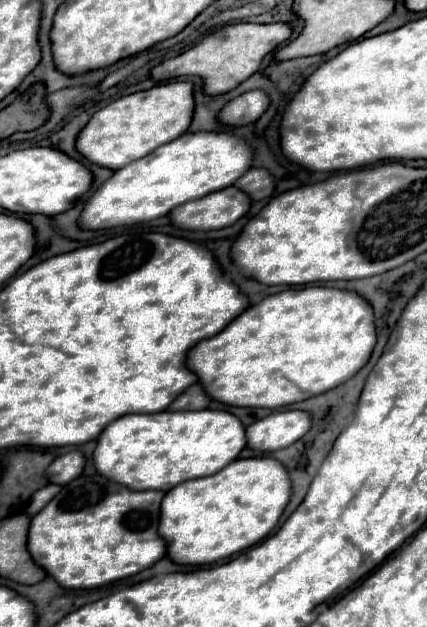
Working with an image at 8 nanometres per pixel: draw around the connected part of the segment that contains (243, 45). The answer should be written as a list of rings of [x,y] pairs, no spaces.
[[[233,23],[223,27],[221,31],[205,37],[199,45],[191,47],[189,51],[167,59],[159,63],[151,75],[155,81],[165,81],[165,79],[175,79],[175,77],[187,77],[187,75],[197,75],[205,83],[205,93],[207,95],[221,95],[237,85],[241,85],[245,79],[249,79],[255,71],[259,71],[261,61],[265,55],[273,53],[283,41],[287,41],[293,33],[293,27],[289,23]]]

